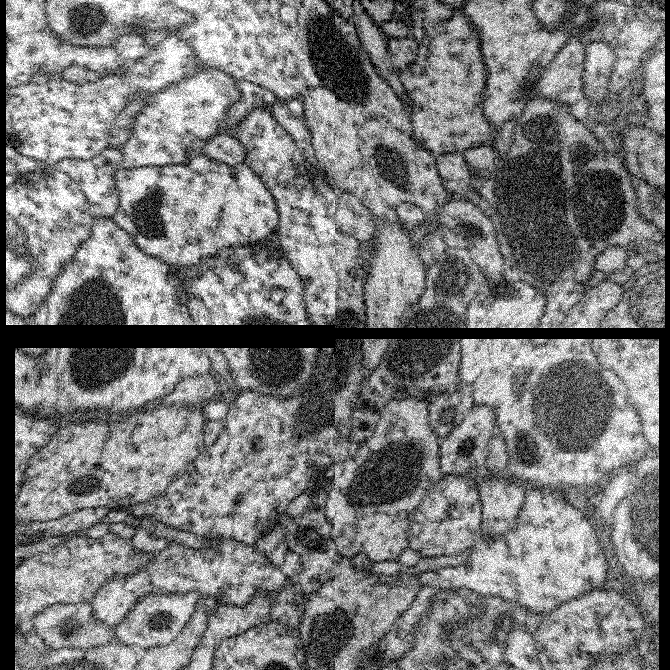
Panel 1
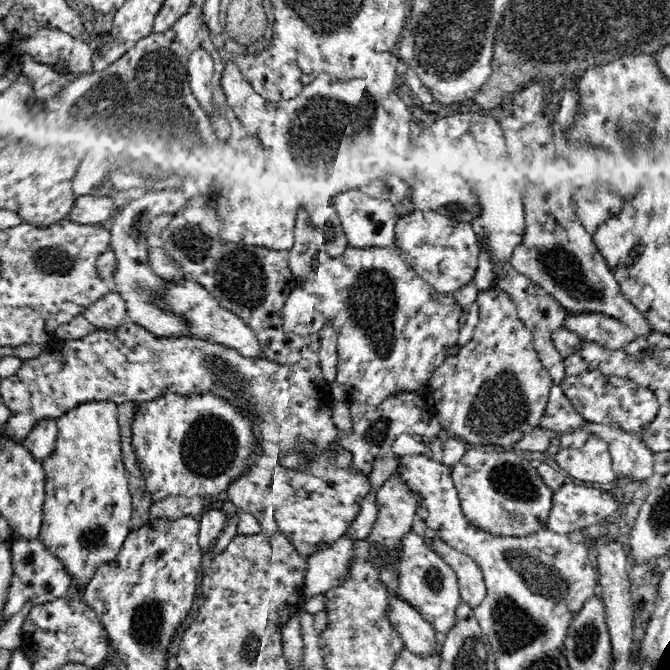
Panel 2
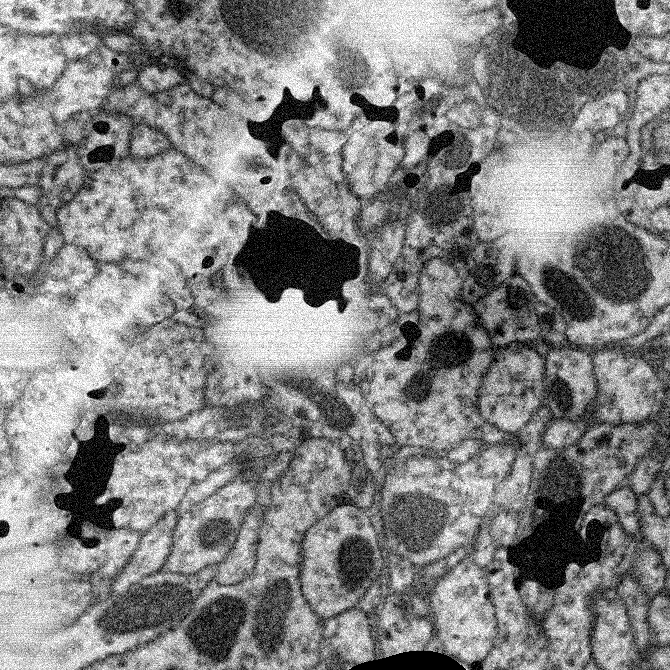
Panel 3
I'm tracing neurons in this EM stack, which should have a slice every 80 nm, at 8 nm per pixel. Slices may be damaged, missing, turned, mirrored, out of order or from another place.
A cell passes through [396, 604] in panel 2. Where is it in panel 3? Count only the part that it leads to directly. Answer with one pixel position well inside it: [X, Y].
[152, 553]

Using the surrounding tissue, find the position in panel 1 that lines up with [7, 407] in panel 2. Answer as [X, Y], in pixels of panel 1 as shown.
[236, 112]

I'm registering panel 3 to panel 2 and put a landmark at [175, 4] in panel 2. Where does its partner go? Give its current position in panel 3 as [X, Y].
[656, 49]

